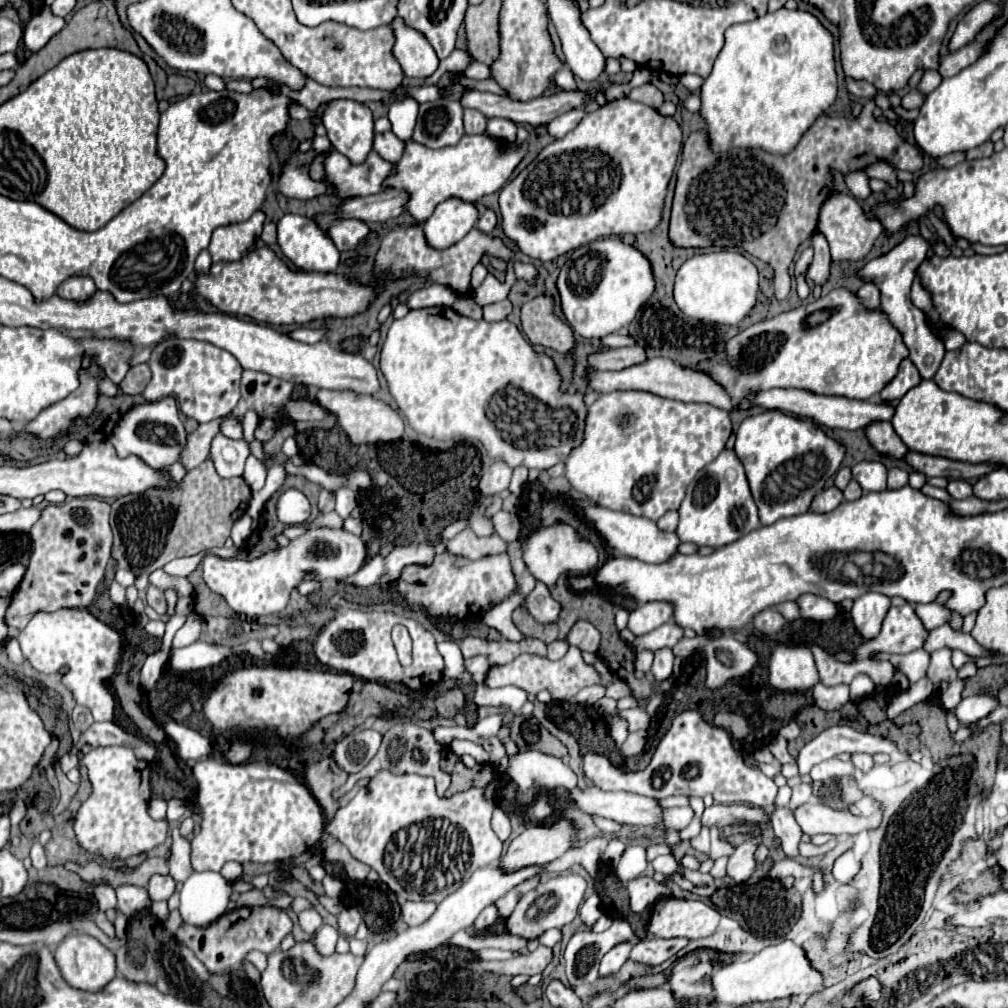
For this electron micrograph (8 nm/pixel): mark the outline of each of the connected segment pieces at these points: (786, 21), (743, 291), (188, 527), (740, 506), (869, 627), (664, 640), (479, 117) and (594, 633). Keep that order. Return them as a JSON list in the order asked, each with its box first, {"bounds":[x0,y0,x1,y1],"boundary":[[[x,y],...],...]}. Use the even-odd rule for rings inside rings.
[{"bounds":[701,8,837,154],"boundary":[[[779,8],[757,20],[733,24],[725,32],[725,46],[715,60],[713,72],[701,86],[701,114],[707,120],[711,146],[721,152],[739,146],[787,154],[795,148],[803,132],[807,132],[807,128],[835,102],[835,98],[837,72],[833,34],[807,10]]]},{"bounds":[675,249,759,324],"boundary":[[[720,249],[695,254],[683,262],[675,278],[675,302],[679,310],[691,318],[715,324],[739,324],[755,306],[759,278],[755,264],[742,253]]]},{"bounds":[111,458,251,572],"boundary":[[[207,458],[171,488],[147,488],[139,494],[121,496],[111,504],[111,528],[115,534],[113,558],[119,568],[141,572],[163,568],[181,556],[211,550],[211,544],[225,544],[233,524],[245,514],[249,500],[251,488],[247,482],[243,478],[221,478]],[[239,506],[241,516],[233,516]]]},{"bounds":[677,450,761,546],"boundary":[[[723,450],[711,464],[707,464],[699,476],[689,484],[687,496],[679,506],[677,536],[681,542],[693,542],[697,546],[727,546],[747,532],[761,528],[757,506],[753,502],[749,482],[741,460],[733,450]]]},{"bounds":[851,592,891,638],"boundary":[[[865,592],[863,596],[855,598],[851,608],[851,618],[855,628],[861,632],[863,638],[875,638],[879,634],[879,624],[891,606],[889,598],[881,592]]]},{"bounds":[631,622,683,650],"boundary":[[[667,622],[661,628],[657,628],[655,632],[649,632],[647,636],[635,638],[635,642],[631,644],[635,650],[659,650],[659,648],[673,648],[679,638],[683,638],[683,628],[675,622]]]},{"bounds":[465,108,487,134],"boundary":[[[465,108],[465,132],[467,134],[481,134],[487,128],[487,118],[483,116],[483,112],[475,110],[475,108]]]},{"bounds":[567,620,601,654],"boundary":[[[577,620],[567,636],[567,642],[569,646],[577,646],[579,650],[583,652],[593,652],[597,654],[597,648],[599,648],[599,640],[601,640],[601,634],[599,630],[587,622],[587,620]]]}]

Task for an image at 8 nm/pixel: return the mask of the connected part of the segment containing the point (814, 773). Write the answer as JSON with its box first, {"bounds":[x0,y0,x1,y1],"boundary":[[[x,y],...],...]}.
{"bounds":[809,758,853,780],"boundary":[[[831,758],[831,760],[825,760],[817,766],[811,768],[809,776],[813,780],[827,780],[827,778],[837,778],[837,776],[849,776],[853,774],[853,764],[851,762],[841,762],[837,758]]]}

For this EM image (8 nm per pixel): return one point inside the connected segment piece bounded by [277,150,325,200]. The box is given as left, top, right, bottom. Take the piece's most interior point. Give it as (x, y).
(294, 181)

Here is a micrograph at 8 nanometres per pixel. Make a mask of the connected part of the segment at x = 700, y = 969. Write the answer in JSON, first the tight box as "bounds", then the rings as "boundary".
{"bounds":[667,958,713,1000],"boundary":[[[681,958],[667,978],[667,986],[673,992],[677,1000],[699,1000],[713,996],[713,984],[711,984],[713,964],[701,962],[701,964],[687,964],[685,958]]]}

